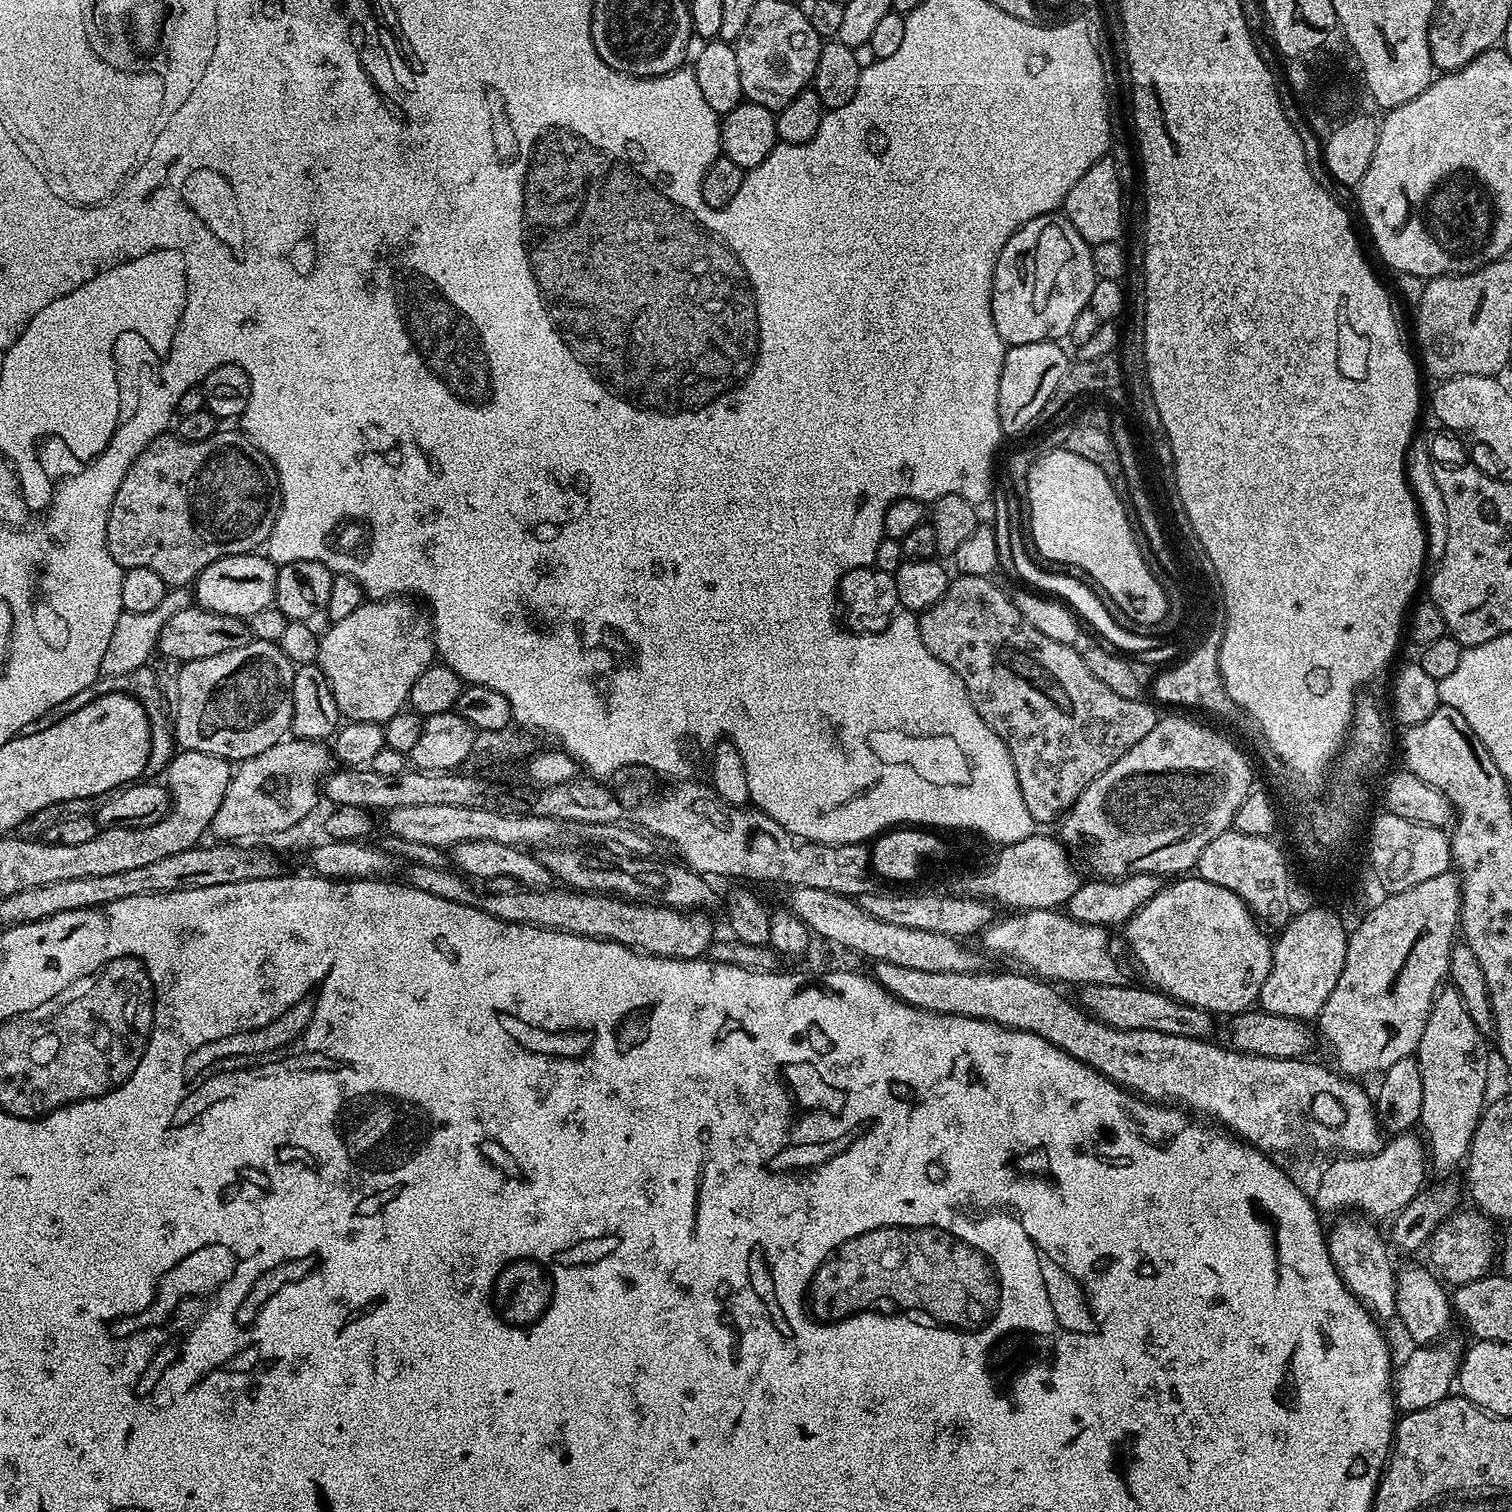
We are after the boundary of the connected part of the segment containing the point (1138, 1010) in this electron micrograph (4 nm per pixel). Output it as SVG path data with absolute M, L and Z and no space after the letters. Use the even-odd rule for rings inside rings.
M1089 984L1078 998L1088 1015L1122 1030L1158 1030L1175 1036L1207 1037L1212 1028L1213 1013L1190 1006L1151 986L1132 988L1128 984Z

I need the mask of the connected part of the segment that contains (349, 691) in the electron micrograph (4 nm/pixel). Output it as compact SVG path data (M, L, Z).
M385 598L358 606L354 614L335 621L331 627L328 633L320 636L318 663L332 688L341 717L348 722L357 720L387 725L388 720L408 704L414 682L418 682L423 672L434 663L436 641L431 615L415 599Z

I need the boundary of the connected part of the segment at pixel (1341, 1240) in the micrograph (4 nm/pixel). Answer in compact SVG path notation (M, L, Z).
M1348 1214L1327 1233L1328 1253L1336 1266L1336 1273L1344 1279L1344 1285L1357 1296L1360 1303L1376 1317L1377 1321L1393 1319L1396 1316L1396 1268L1388 1257L1389 1245L1380 1237L1373 1221L1368 1218L1355 1220Z

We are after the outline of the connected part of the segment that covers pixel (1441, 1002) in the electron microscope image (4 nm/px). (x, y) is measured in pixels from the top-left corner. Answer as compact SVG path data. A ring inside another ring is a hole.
M1451 986L1441 987L1440 991L1436 993L1436 1001L1432 1003L1430 1018L1426 1020L1426 1030L1422 1030L1420 1044L1416 1047L1414 1053L1414 1057L1420 1064L1422 1076L1422 1106L1418 1124L1420 1128L1424 1127L1422 1136L1426 1141L1427 1147L1430 1149L1430 1168L1433 1173L1452 1172L1459 1166L1459 1164L1461 1167L1461 1165L1465 1163L1468 1154L1468 1147L1472 1144L1472 1135L1476 1132L1476 1127L1478 1126L1480 1117L1484 1114L1484 1109L1486 1107L1486 1099L1484 1100L1484 1095L1488 1092L1488 1044L1484 1040L1487 1040L1485 1033L1478 1030L1478 1026L1474 1024L1474 1018L1470 1018L1470 1014L1466 1012L1466 1006L1462 1002L1458 990Z

